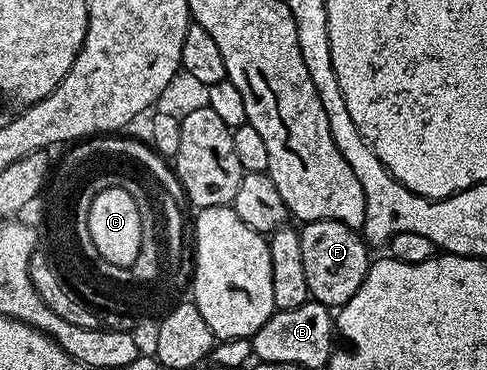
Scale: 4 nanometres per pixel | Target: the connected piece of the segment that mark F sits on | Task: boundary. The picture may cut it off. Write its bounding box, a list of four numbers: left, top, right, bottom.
[298,221,372,309]

